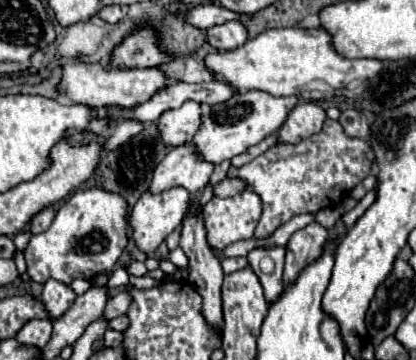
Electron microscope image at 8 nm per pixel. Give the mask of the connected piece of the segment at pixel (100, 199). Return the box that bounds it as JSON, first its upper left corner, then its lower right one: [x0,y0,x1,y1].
[25,188,127,284]

